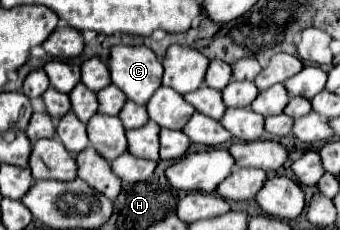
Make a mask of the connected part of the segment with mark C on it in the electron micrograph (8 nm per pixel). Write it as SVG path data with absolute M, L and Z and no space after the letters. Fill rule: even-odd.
M144 45L112 47L108 67L112 83L138 105L146 105L162 83L162 63L154 55L154 51Z

